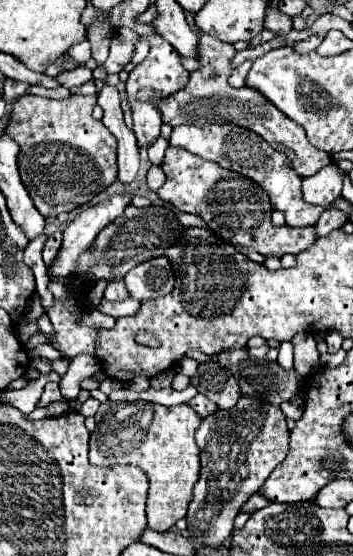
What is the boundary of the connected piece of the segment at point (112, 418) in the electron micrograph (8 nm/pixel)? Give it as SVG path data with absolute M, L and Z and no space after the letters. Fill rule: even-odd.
M137 400L137 402L105 402L99 406L95 420L97 420L97 428L91 432L89 462L105 468L115 464L139 466L149 478L149 494L147 494L149 528L157 532L165 532L173 528L177 520L185 518L187 506L193 500L193 486L199 478L199 448L195 444L195 432L201 424L201 418L187 404L167 408L153 402Z

